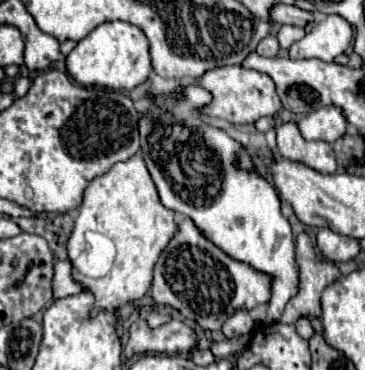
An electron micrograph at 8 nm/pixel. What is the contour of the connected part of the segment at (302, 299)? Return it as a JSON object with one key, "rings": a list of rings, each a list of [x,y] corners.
{"rings":[[[306,233],[296,239],[296,265],[298,265],[298,293],[288,301],[282,323],[296,323],[300,317],[318,317],[320,309],[320,293],[334,281],[342,277],[340,269],[328,261],[320,261],[314,253],[314,247]]]}

